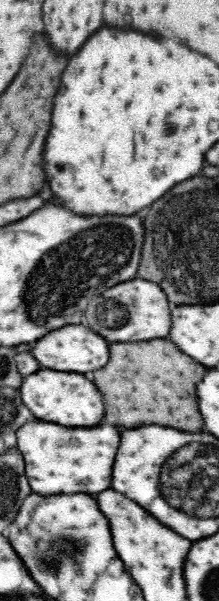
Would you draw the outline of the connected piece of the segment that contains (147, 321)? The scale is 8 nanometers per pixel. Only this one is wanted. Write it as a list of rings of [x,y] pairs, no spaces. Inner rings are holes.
[[[133,279],[123,281],[107,289],[101,297],[95,297],[85,313],[89,327],[103,335],[107,341],[141,341],[167,337],[171,329],[171,307],[163,289],[153,281]]]

